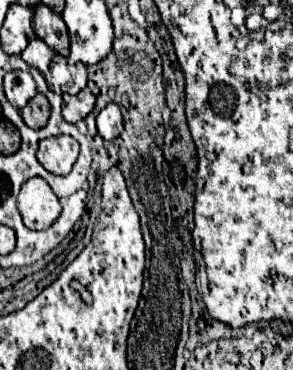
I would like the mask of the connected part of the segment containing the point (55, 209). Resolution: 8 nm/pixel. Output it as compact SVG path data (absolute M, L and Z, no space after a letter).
M34 176L20 188L18 210L30 230L44 230L60 216L62 206L48 182L40 176Z

